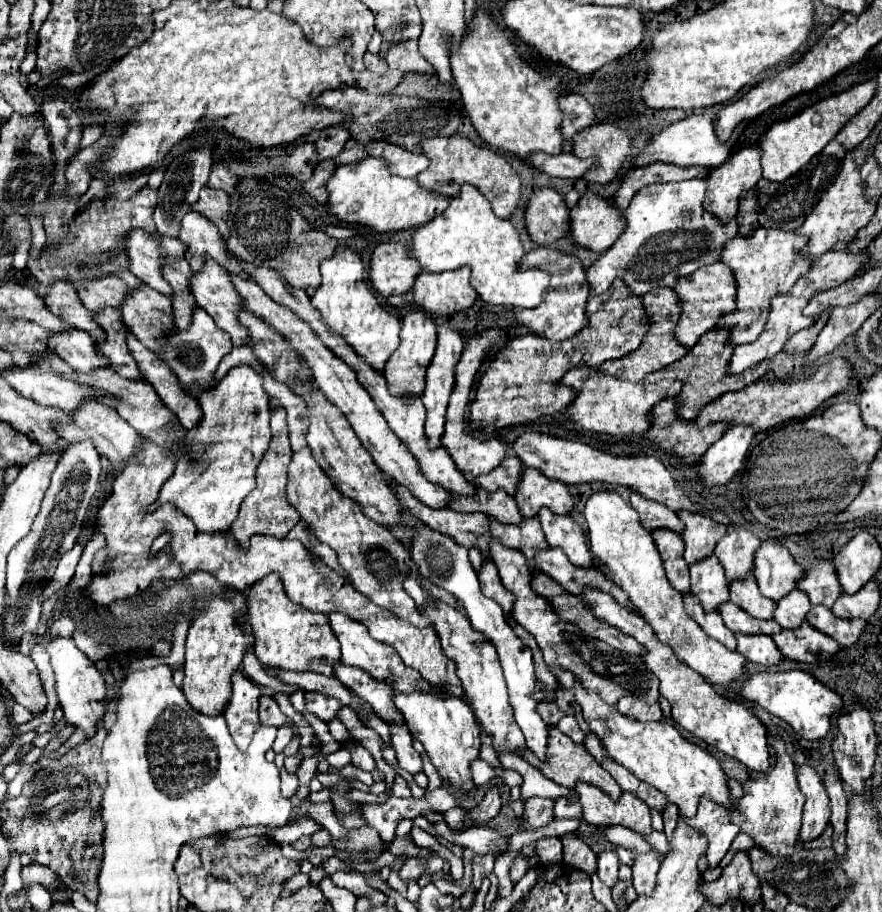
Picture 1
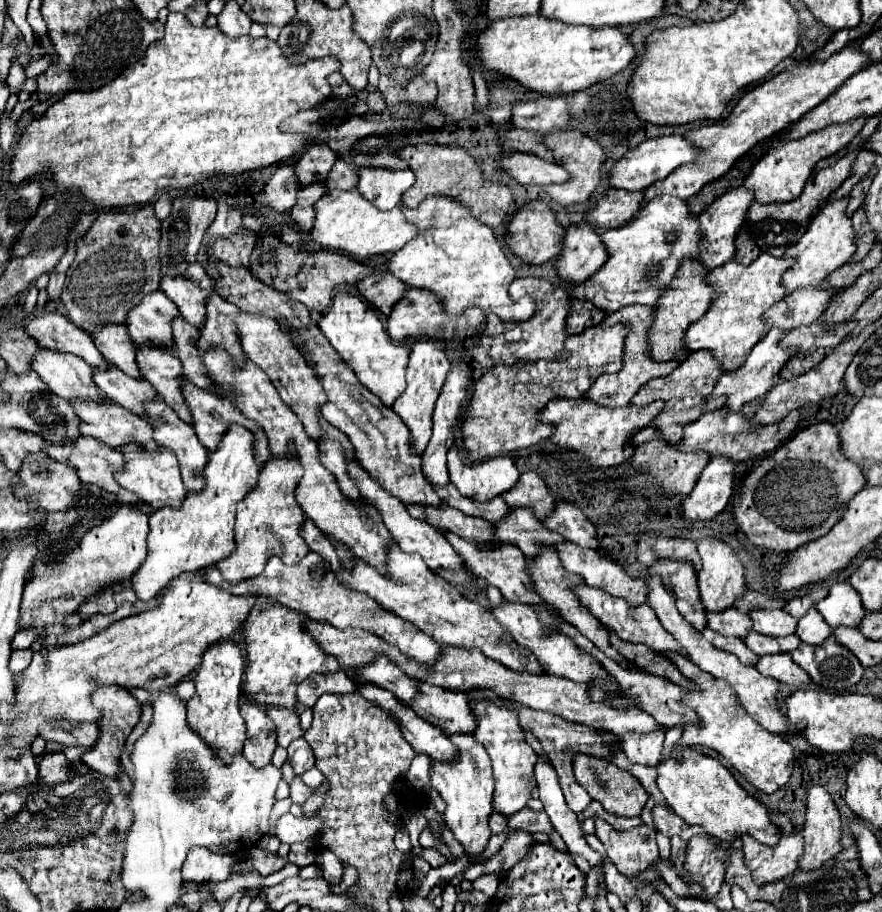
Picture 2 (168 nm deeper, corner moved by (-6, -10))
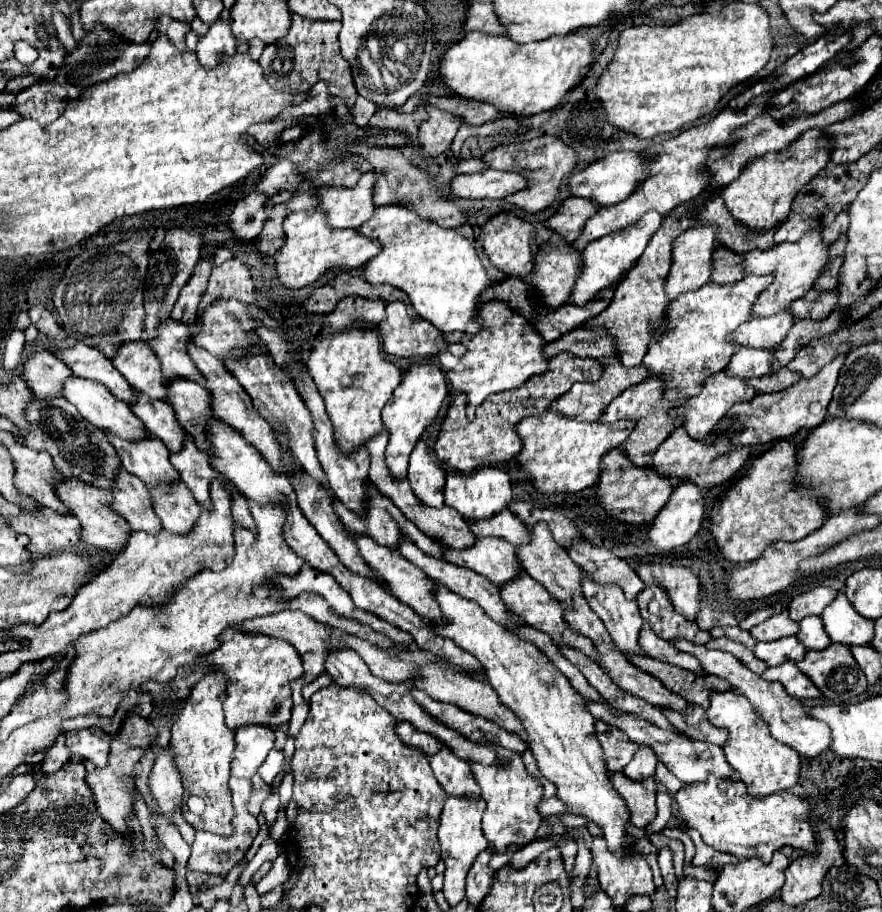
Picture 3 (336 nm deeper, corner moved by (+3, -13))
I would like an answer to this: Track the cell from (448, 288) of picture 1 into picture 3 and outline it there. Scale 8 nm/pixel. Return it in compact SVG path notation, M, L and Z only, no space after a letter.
M396 300L386 304L386 320L378 326L382 348L390 356L408 358L414 354L438 354L448 350L444 334L422 318L410 318L406 304Z

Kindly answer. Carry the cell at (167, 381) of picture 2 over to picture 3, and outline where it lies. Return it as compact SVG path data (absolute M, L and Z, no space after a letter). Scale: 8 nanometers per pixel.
M180 376L166 380L166 390L168 404L174 408L178 424L192 436L194 444L206 452L208 444L204 440L204 424L212 416L210 394L202 384Z

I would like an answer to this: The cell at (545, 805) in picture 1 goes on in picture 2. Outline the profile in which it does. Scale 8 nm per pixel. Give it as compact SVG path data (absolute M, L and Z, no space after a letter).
M511 831L509 837L505 839L505 843L501 845L499 853L489 857L483 863L483 875L501 875L503 871L509 871L517 861L521 861L527 853L527 849L531 847L533 837L527 831Z

